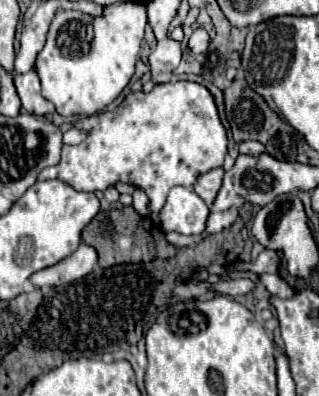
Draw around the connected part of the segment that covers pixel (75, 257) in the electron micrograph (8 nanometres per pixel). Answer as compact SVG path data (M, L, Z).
M81 243L69 257L61 259L59 263L55 263L51 267L45 267L45 269L33 273L31 283L37 289L41 289L45 285L59 287L65 283L73 283L77 279L83 279L87 273L91 273L95 263L97 263L97 251L91 245Z

